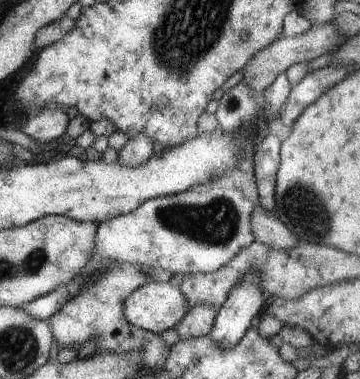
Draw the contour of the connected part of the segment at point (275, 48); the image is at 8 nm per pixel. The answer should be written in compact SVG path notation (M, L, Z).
M332 22L325 24L311 25L310 28L302 35L285 36L272 43L265 45L262 49L258 49L248 63L244 64L241 81L246 84L251 93L260 96L262 91L266 89L271 81L280 73L284 72L290 65L299 61L309 61L326 52L332 52L344 40L338 33Z

